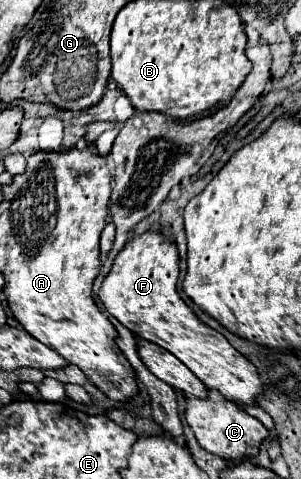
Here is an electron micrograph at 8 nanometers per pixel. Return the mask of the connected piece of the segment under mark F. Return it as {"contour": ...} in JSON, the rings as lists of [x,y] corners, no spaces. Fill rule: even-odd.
{"contour":[[[153,228],[145,234],[133,236],[117,254],[115,264],[103,280],[97,296],[129,332],[171,352],[207,388],[219,390],[229,402],[235,404],[257,404],[257,396],[261,396],[261,380],[257,376],[257,368],[253,368],[253,364],[249,364],[249,360],[245,360],[245,356],[241,356],[223,334],[203,324],[193,314],[193,310],[181,300],[177,292],[177,278],[177,246]]]}

